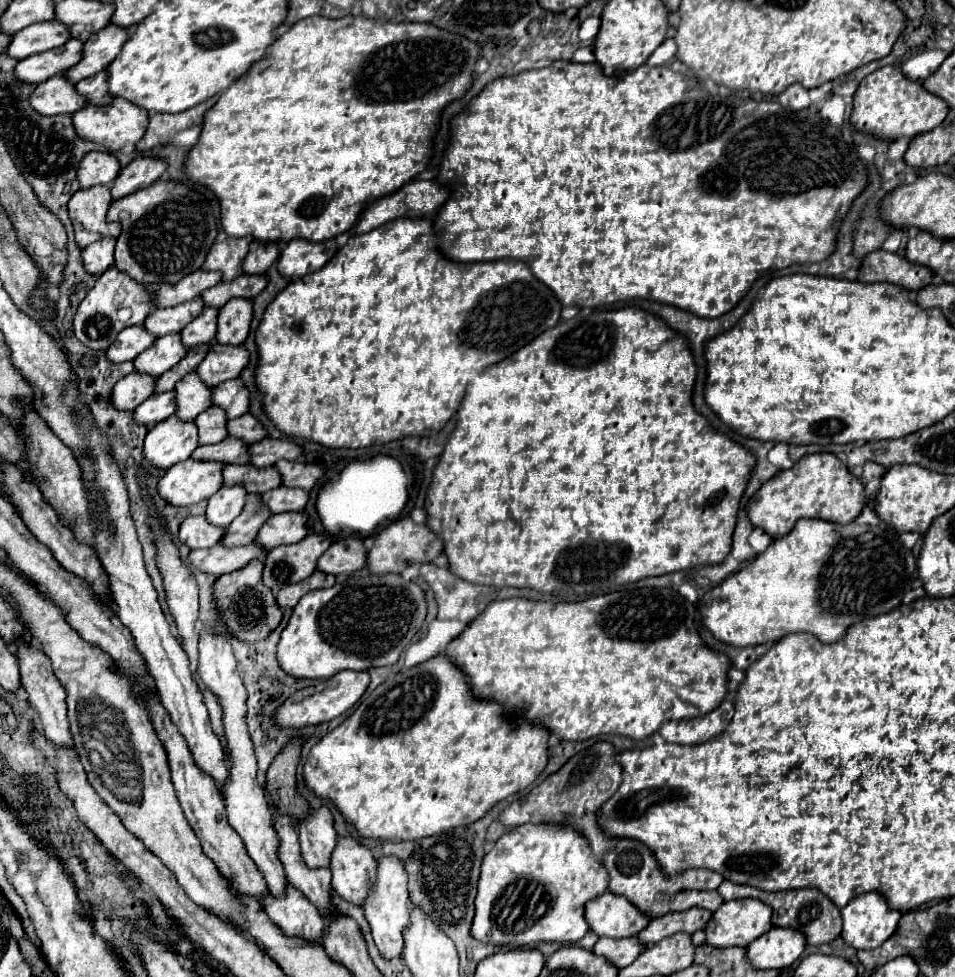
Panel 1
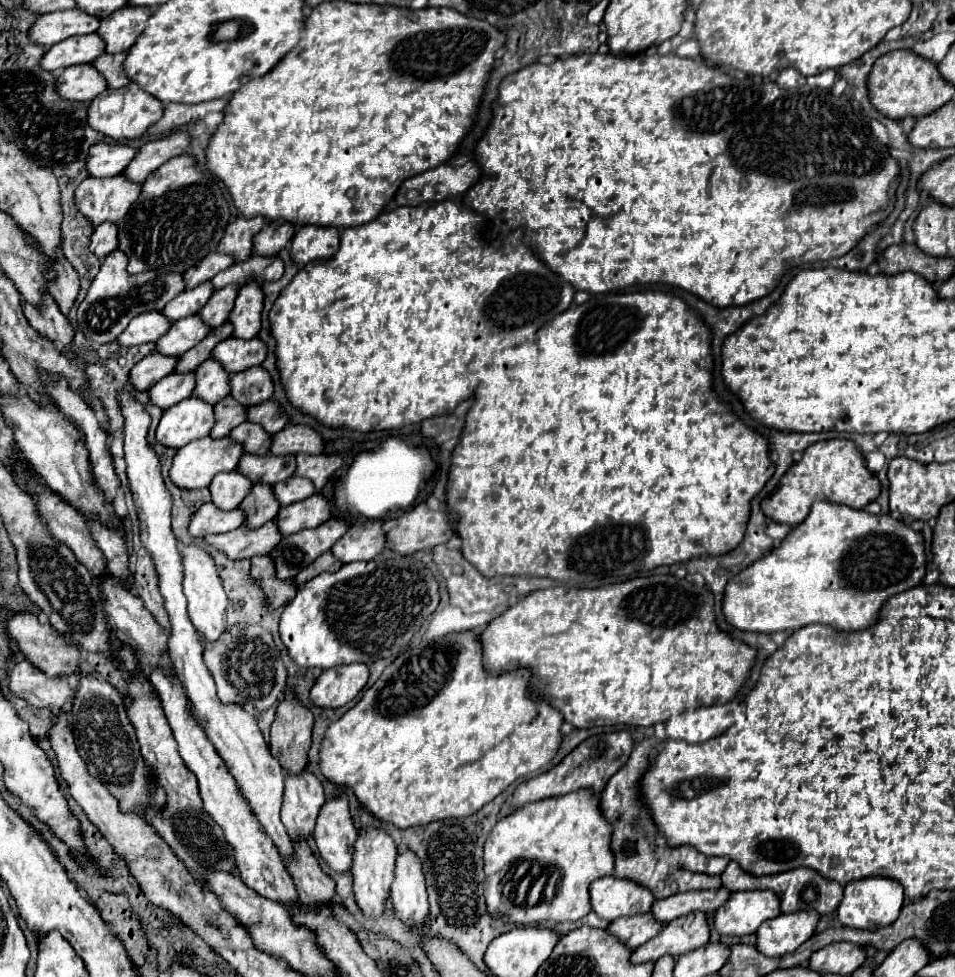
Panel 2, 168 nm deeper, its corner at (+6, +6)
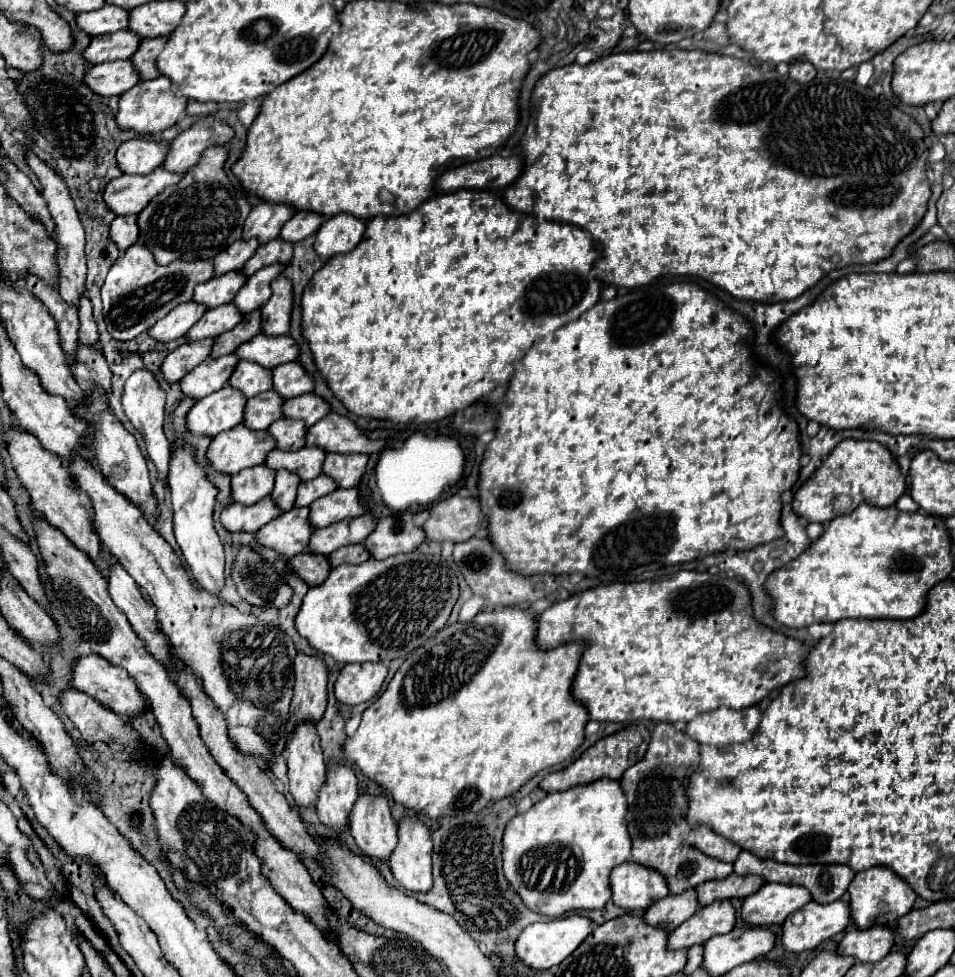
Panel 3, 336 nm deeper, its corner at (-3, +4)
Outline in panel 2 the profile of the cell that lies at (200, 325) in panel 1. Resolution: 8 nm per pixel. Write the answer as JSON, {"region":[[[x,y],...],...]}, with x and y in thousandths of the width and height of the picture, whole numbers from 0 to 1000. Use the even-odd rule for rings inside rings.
{"region":[[[237,293],[232,297],[226,297],[224,303],[220,305],[218,313],[209,319],[209,323],[222,334],[226,336],[228,332],[235,332],[241,323],[241,317],[245,315],[245,305],[249,303],[251,293]]]}

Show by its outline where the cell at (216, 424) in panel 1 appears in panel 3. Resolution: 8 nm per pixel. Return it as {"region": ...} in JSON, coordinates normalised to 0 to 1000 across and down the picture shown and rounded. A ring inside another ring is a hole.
{"region":[[[286,399],[273,401],[259,409],[254,434],[263,440],[280,440],[282,434],[294,428],[294,409]]]}

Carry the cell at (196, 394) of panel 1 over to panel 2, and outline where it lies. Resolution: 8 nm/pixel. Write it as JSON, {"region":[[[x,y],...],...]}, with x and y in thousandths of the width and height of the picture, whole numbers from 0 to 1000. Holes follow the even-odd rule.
{"region":[[[216,368],[205,379],[203,405],[218,414],[226,414],[241,403],[241,381],[228,368]]]}

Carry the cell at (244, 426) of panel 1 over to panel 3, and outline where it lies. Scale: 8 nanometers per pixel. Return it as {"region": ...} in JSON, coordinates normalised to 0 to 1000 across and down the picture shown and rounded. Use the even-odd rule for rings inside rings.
{"region":[[[319,403],[296,411],[296,426],[305,430],[317,430],[321,438],[326,438],[342,424],[345,424],[345,414],[330,403]]]}

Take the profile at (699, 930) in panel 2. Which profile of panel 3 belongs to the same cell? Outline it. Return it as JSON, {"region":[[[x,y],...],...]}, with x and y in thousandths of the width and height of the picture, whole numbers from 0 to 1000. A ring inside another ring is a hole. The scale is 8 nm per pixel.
{"region":[[[751,921],[740,929],[732,929],[698,960],[701,972],[717,972],[728,966],[738,966],[742,960],[761,956],[770,948],[770,931],[765,923]]]}

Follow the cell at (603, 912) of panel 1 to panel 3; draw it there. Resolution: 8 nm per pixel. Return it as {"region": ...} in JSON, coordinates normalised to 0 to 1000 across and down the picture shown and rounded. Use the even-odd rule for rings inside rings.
{"region":[[[661,882],[642,888],[640,913],[642,925],[654,931],[675,931],[701,915],[698,903],[690,893],[682,893],[680,888]]]}

